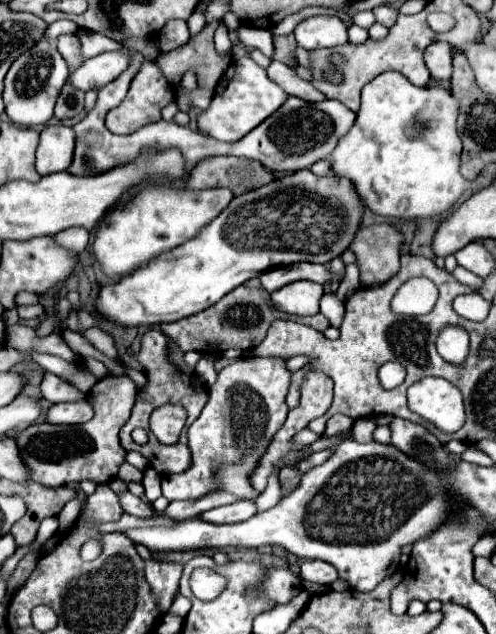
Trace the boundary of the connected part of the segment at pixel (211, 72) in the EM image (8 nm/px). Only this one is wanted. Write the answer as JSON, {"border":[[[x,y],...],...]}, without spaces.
{"border":[[[217,20],[208,23],[198,35],[190,38],[187,45],[177,47],[169,53],[161,53],[157,57],[157,63],[169,83],[177,85],[181,81],[181,75],[187,69],[193,69],[197,73],[199,85],[209,89],[217,85],[219,77],[231,63],[229,57],[219,57],[215,51],[213,37],[218,24]]]}

